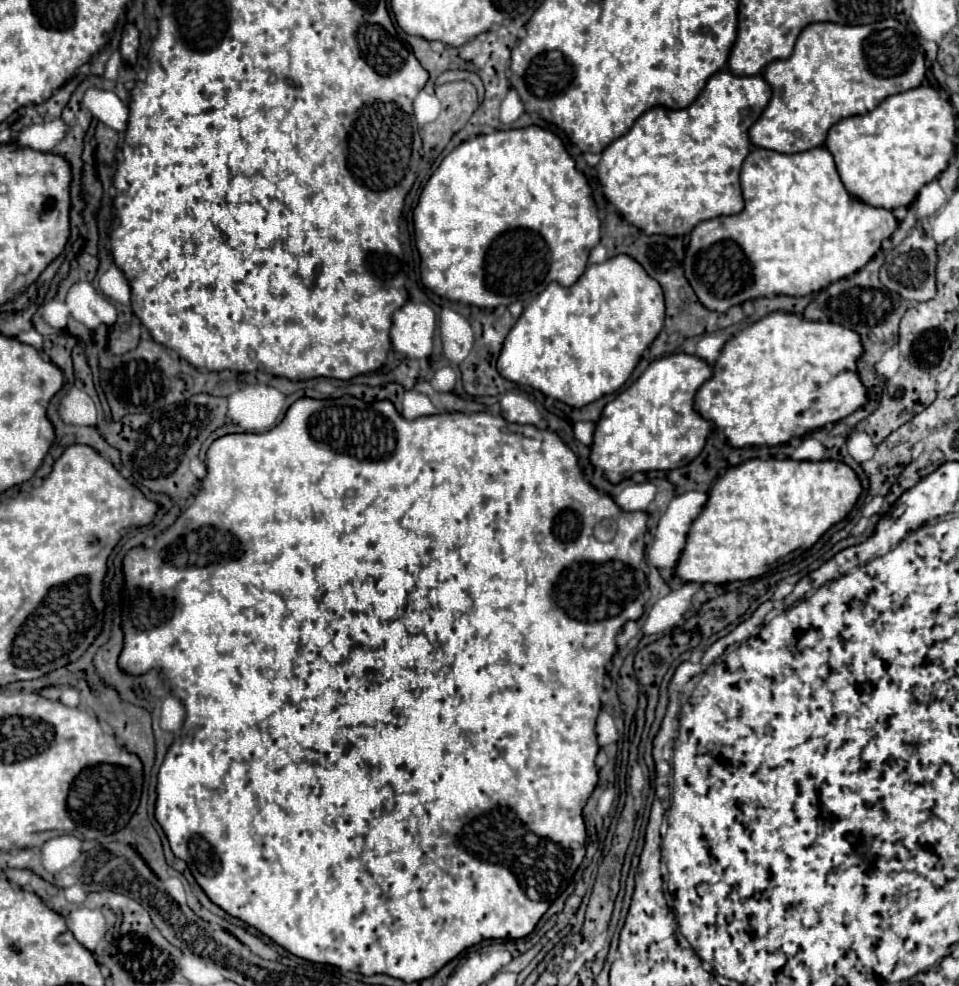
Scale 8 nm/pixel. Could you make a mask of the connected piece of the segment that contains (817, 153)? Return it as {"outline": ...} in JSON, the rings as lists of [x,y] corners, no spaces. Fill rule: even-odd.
{"outline":[[[821,146],[799,154],[755,148],[743,162],[741,186],[745,208],[739,214],[697,224],[691,230],[685,248],[685,278],[699,302],[715,312],[725,312],[731,306],[773,294],[807,296],[831,282],[847,278],[875,256],[881,242],[889,238],[899,224],[891,210],[875,208],[853,198],[839,180],[833,156]]]}

